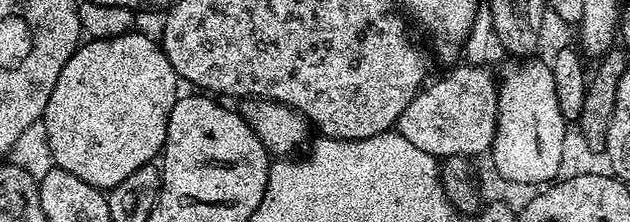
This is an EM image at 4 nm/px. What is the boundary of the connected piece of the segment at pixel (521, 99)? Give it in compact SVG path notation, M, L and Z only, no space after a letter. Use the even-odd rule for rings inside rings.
M511 59L508 60L508 65L504 67L503 74L498 74L497 77L497 86L499 88L499 106L497 107L497 127L495 128L495 138L493 139L493 143L491 144L489 150L489 158L491 157L491 161L495 164L495 169L497 172L500 173L501 176L504 177L507 181L512 181L515 185L539 185L535 187L543 187L546 186L548 183L554 182L556 178L560 176L559 168L563 165L563 144L567 141L567 129L569 129L569 123L565 118L561 115L561 107L557 107L557 87L553 83L553 71L551 70L550 64L546 60L544 61L535 61L536 59Z

